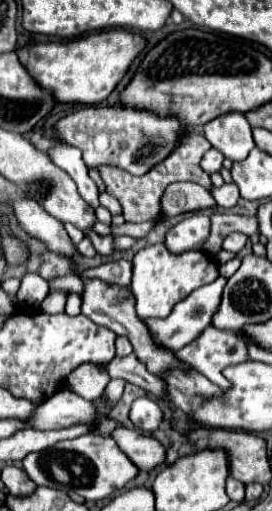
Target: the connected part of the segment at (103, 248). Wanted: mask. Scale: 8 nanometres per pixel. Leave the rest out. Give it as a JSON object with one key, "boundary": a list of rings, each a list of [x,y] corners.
{"boundary":[[[88,231],[88,233],[84,233],[84,235],[92,241],[94,249],[96,249],[100,255],[110,255],[110,253],[114,251],[114,249],[112,249],[112,235],[102,237],[102,235],[94,233],[94,231]]]}

